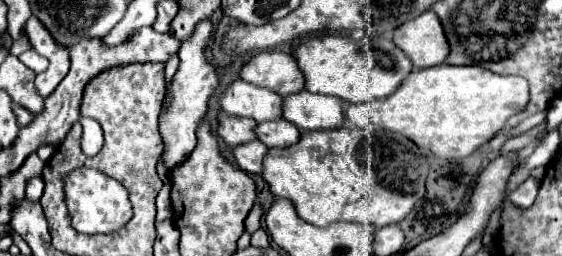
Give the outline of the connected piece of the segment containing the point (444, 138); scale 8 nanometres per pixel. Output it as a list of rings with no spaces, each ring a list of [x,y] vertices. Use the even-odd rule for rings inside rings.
[[[443,63],[427,69],[413,69],[393,95],[371,103],[349,105],[345,117],[355,127],[361,127],[361,119],[365,119],[387,131],[401,133],[435,157],[459,159],[469,157],[497,135],[505,127],[505,121],[527,105],[527,97],[529,83],[523,77],[503,77],[479,67]]]

